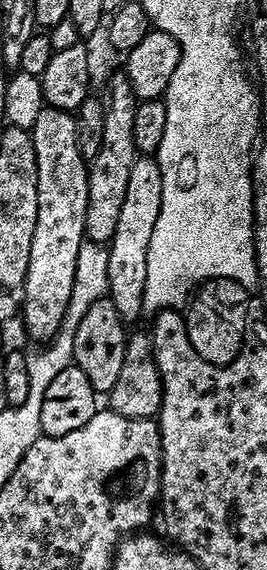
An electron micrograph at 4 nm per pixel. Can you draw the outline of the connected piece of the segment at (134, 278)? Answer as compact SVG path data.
M137 156L134 167L130 167L130 180L126 186L126 200L118 214L118 224L108 242L108 296L111 297L118 315L125 323L132 323L144 309L144 288L146 287L146 251L150 251L150 235L154 235L154 223L158 223L158 211L162 211L162 171L155 156Z

